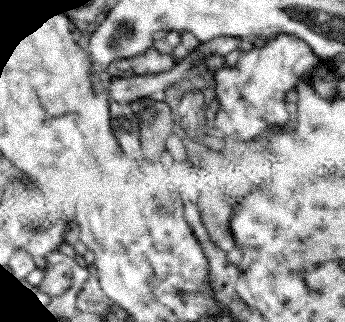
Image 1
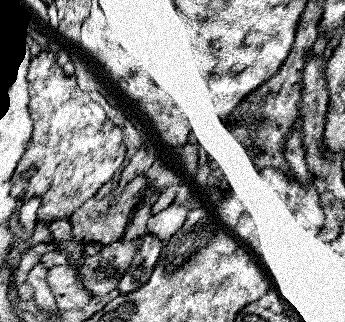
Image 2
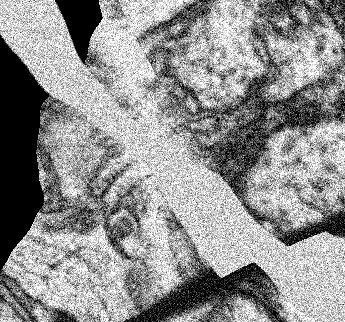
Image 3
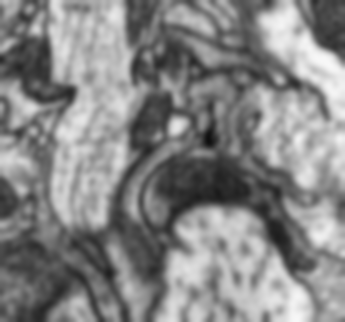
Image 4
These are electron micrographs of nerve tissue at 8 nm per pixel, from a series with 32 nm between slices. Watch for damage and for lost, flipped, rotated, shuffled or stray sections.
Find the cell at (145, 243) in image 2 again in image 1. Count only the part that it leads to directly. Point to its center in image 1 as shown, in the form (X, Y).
(124, 125)

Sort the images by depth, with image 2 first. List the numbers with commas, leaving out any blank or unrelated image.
2, 4, 3, 1

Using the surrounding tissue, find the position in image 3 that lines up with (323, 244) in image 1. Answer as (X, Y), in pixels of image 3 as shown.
(333, 179)

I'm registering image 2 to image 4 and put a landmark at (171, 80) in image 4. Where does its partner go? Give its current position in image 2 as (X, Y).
(119, 254)

